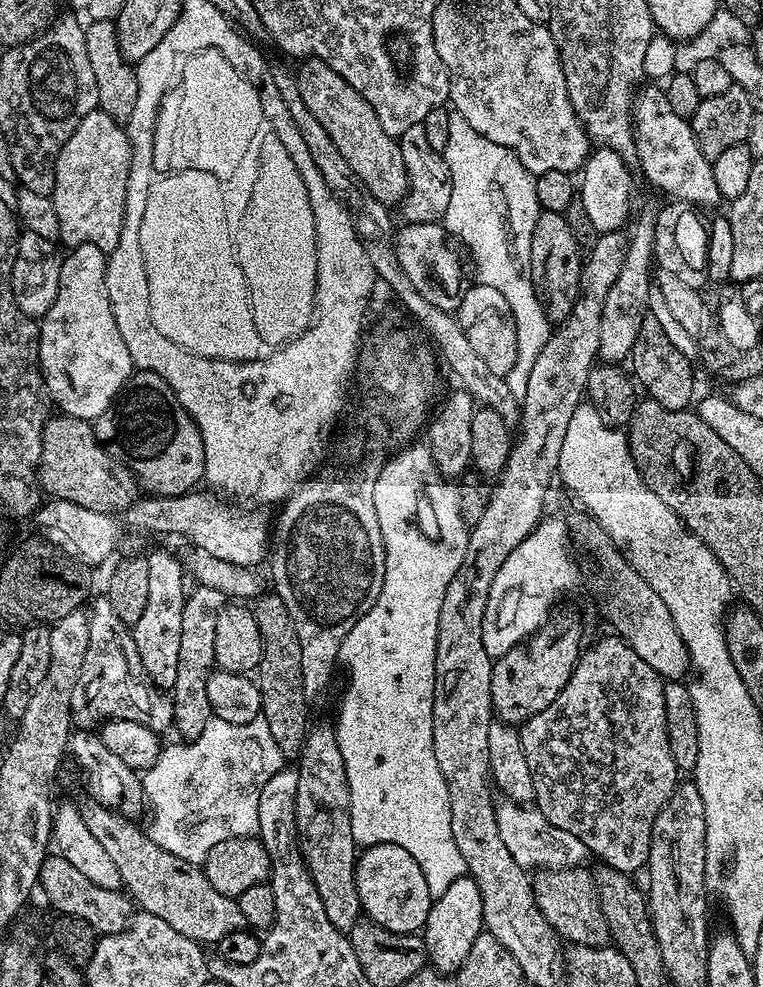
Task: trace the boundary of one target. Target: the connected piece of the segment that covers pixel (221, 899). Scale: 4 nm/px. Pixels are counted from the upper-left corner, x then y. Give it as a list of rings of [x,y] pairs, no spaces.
[[[88,802],[82,813],[87,829],[102,844],[117,867],[123,891],[142,912],[162,918],[186,938],[195,940],[201,946],[214,946],[226,934],[245,927],[242,910],[238,910],[235,899],[218,894],[204,876],[203,867],[186,862],[170,850],[162,850],[145,831],[135,828],[133,821],[119,811],[104,805]]]

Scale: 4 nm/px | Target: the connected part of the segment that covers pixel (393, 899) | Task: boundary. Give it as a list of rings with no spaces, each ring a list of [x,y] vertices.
[[[369,844],[357,855],[356,889],[361,913],[378,926],[394,930],[394,934],[419,933],[430,914],[434,899],[430,894],[430,886],[426,886],[426,874],[422,874],[422,866],[418,866],[418,862],[414,862],[414,858],[410,858],[410,853],[402,850],[402,846],[393,844]]]

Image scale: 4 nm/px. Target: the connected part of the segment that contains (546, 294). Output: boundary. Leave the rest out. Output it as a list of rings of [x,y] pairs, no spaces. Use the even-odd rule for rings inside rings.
[[[541,211],[530,238],[530,270],[538,302],[549,322],[562,322],[572,313],[580,289],[581,246],[574,240],[563,212]]]

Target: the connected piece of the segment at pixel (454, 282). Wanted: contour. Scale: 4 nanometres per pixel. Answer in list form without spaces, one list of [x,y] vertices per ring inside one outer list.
[[[440,222],[430,224],[403,225],[404,229],[397,231],[394,236],[394,247],[400,272],[426,302],[434,302],[442,310],[455,313],[460,304],[462,283],[460,284],[460,260],[451,248],[450,237]]]

